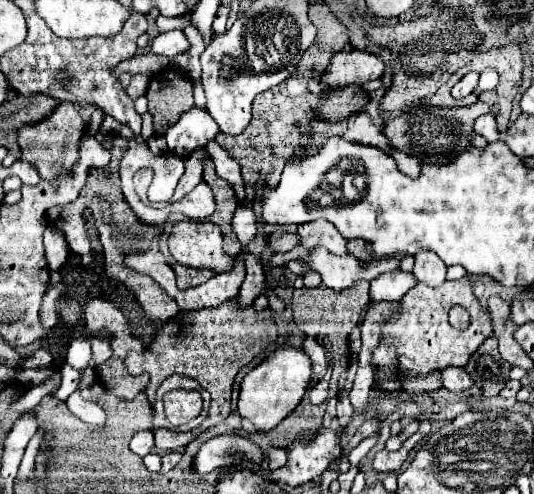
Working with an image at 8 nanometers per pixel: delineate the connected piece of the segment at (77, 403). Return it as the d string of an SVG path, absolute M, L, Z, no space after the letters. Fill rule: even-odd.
M75 390L75 392L69 396L67 408L69 408L77 418L81 418L81 420L87 422L87 424L105 426L105 410L103 410L97 402L85 400L85 398L79 394L79 390Z

